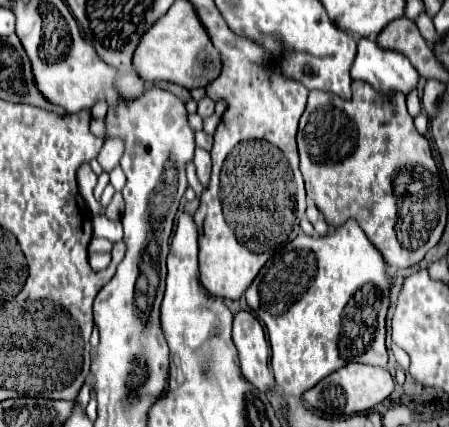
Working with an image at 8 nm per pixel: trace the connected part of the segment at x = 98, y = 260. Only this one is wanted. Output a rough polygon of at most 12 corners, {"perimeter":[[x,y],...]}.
{"perimeter":[[90,253],[90,267],[94,271],[106,269],[110,253]]}

